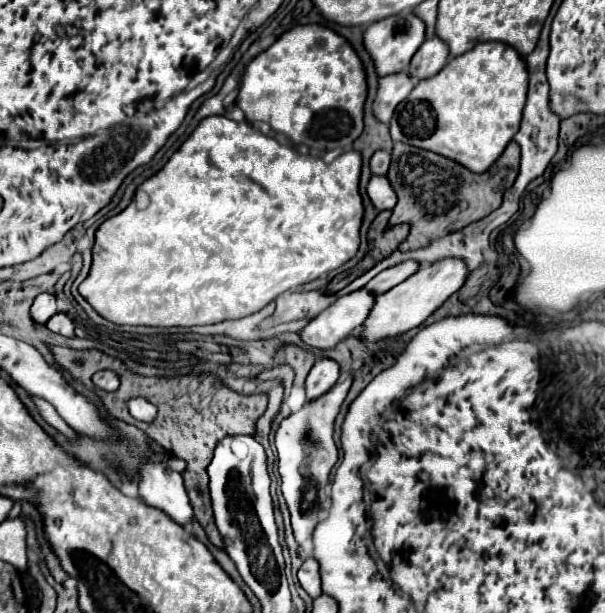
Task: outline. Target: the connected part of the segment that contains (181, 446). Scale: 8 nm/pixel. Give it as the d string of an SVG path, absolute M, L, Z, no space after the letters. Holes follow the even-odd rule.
M54 347L52 349L56 363L64 369L68 369L68 373L72 373L74 379L82 381L88 389L96 391L96 395L102 399L106 415L122 419L126 423L138 425L138 421L130 415L128 411L128 401L134 397L144 397L150 403L154 403L158 407L158 417L152 423L144 423L140 425L150 437L154 437L154 441L158 445L162 445L170 455L184 459L188 463L188 469L184 473L184 485L186 491L190 495L190 505L194 509L194 517L198 519L198 523L204 527L208 539L218 545L224 547L220 533L214 525L214 517L212 517L212 507L210 507L210 495L208 495L208 473L206 467L212 459L212 451L216 447L216 443L228 435L254 435L256 433L256 421L264 415L266 411L266 403L268 397L266 395L240 395L234 393L230 389L226 389L224 385L218 383L218 379L214 379L212 375L186 375L182 379L160 379L160 377L140 377L134 373L126 373L126 367L122 361L112 359L100 351L76 351L76 349L66 349L66 347ZM110 369L114 373L118 373L120 377L120 389L114 393L102 391L102 389L94 389L92 383L92 375L96 371L104 371Z

